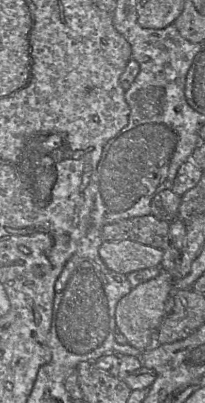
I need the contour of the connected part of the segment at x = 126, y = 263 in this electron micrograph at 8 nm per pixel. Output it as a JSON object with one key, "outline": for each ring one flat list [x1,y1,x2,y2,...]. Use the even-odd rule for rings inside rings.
{"outline":[[132,240,104,241,99,248,100,257,106,266,125,275,136,270,160,266,163,251]]}

